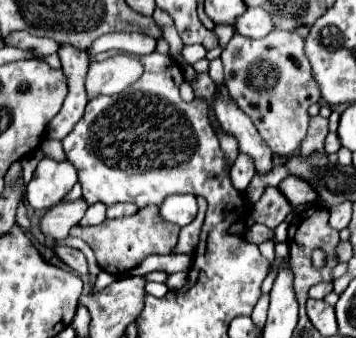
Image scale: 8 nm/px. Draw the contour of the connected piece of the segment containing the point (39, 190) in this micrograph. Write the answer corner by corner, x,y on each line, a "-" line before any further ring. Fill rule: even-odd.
43,157
27,185
25,199
33,209
51,209
57,205
77,183
77,169
71,161
55,161

